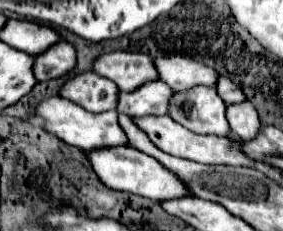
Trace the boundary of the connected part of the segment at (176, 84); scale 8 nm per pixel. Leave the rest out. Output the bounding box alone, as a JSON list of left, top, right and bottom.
[153,55,219,91]

